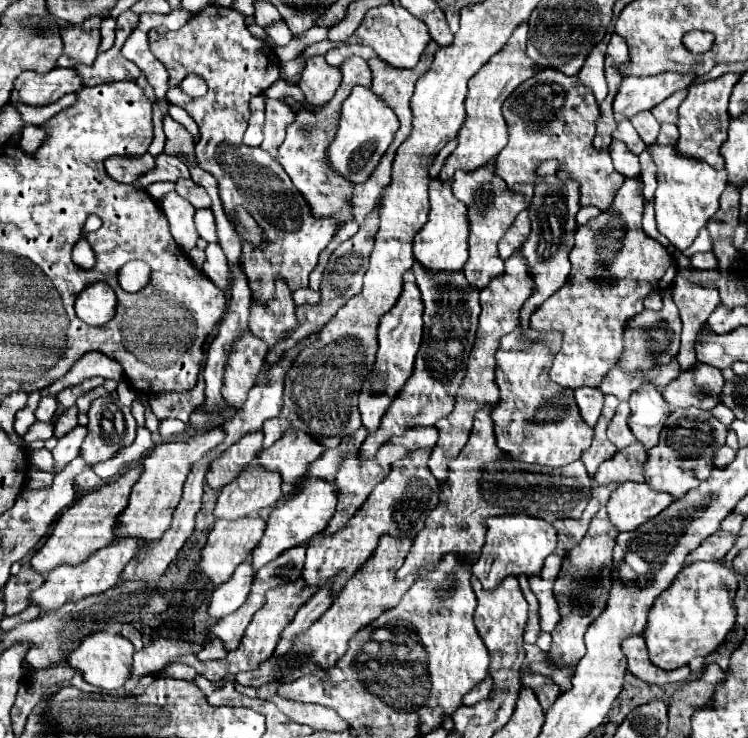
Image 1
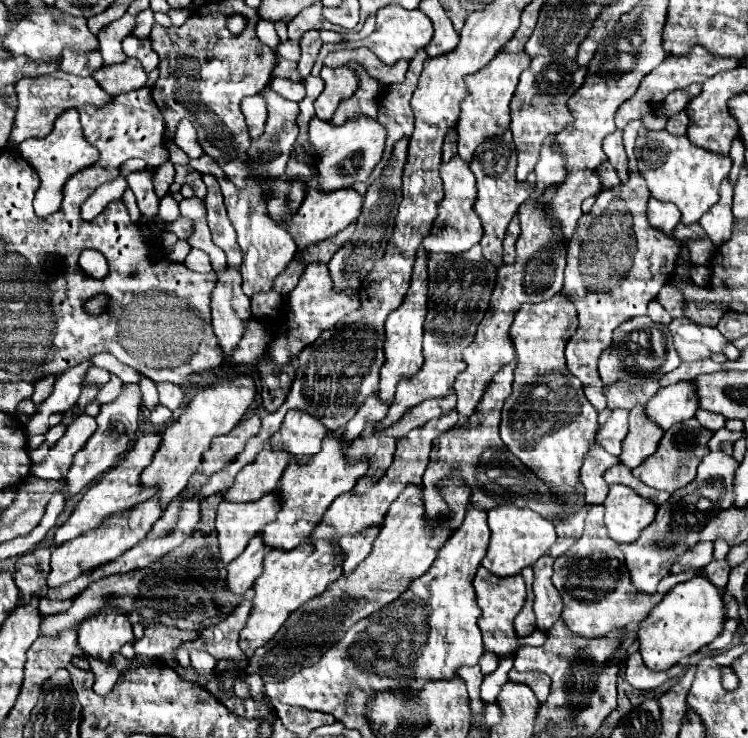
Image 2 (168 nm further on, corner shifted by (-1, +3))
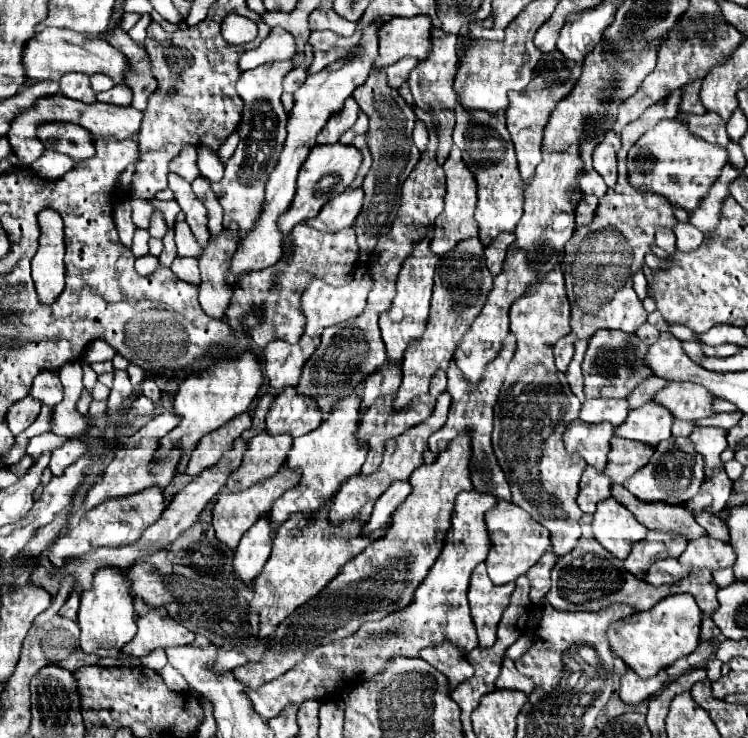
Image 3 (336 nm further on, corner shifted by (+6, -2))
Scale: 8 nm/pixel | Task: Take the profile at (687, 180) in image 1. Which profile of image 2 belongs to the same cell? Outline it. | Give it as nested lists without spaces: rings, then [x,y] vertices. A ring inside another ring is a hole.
[[[663,130],[637,138],[635,156],[639,172],[643,174],[651,190],[651,196],[655,196],[659,202],[675,204],[681,212],[681,224],[687,226],[699,222],[699,218],[717,202],[719,186],[731,170],[729,156],[721,158],[719,154],[709,154],[709,150],[693,146],[689,138],[673,136]]]

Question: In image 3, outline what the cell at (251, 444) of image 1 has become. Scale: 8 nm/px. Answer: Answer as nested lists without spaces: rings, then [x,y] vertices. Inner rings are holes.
[[[242,413],[242,415],[236,415],[234,419],[230,419],[230,423],[222,425],[220,429],[204,435],[190,453],[186,473],[196,477],[202,469],[212,467],[212,463],[218,463],[222,453],[232,447],[232,441],[238,439],[246,429],[250,429],[250,425],[252,425],[250,413]]]

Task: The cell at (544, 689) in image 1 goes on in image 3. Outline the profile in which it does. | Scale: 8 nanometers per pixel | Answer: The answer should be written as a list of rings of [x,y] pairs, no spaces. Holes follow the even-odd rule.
[[[506,657],[502,661],[502,671],[500,675],[496,677],[496,689],[516,689],[516,691],[522,691],[522,693],[530,693],[534,683],[530,683],[530,679],[526,679],[524,675],[520,675],[514,667],[514,661],[510,657]]]

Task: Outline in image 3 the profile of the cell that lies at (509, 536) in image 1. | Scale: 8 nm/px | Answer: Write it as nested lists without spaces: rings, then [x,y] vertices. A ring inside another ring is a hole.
[[[498,501],[498,505],[486,513],[486,525],[492,541],[486,565],[494,585],[506,585],[510,581],[516,581],[550,549],[550,537],[546,527],[530,519],[530,515],[524,509],[510,501]]]

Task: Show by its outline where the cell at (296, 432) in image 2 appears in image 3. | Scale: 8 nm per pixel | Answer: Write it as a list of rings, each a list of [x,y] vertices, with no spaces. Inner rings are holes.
[[[284,387],[272,401],[266,415],[266,429],[276,433],[290,433],[292,437],[306,435],[322,423],[322,413],[314,397],[302,395],[296,387]]]

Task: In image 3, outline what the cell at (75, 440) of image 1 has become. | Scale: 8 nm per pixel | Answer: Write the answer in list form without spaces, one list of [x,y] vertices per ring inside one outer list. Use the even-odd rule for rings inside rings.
[[[68,439],[60,449],[52,453],[52,459],[50,459],[52,475],[62,475],[66,467],[76,463],[84,455],[84,451],[86,451],[86,443],[82,439]]]

